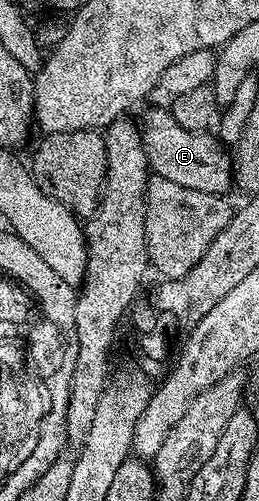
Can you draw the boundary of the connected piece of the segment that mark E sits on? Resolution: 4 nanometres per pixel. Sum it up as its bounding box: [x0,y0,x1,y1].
[139,109,233,196]

